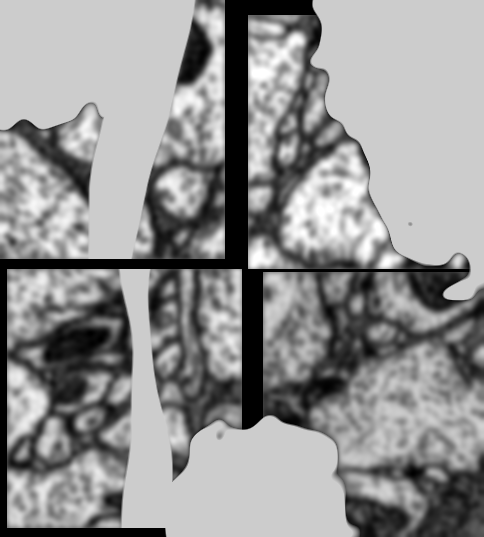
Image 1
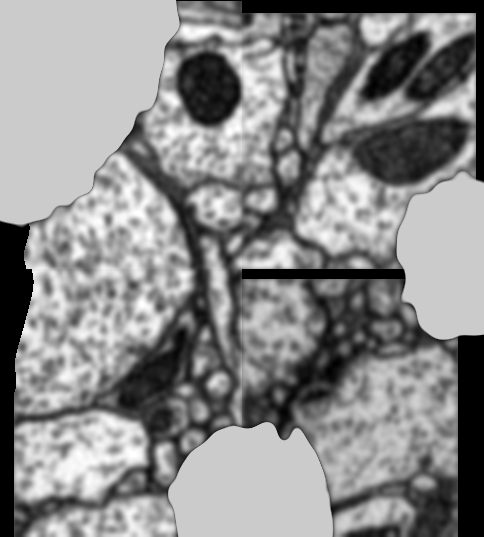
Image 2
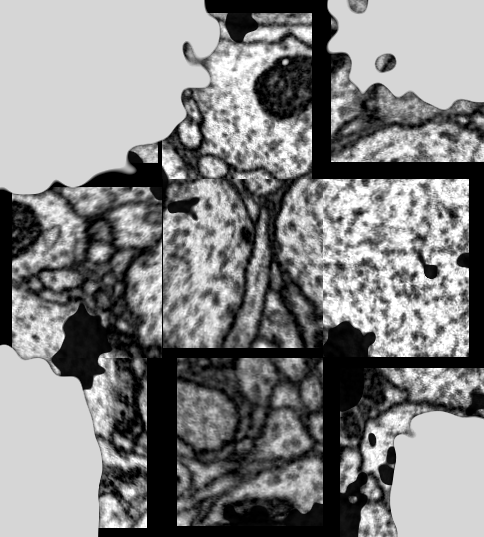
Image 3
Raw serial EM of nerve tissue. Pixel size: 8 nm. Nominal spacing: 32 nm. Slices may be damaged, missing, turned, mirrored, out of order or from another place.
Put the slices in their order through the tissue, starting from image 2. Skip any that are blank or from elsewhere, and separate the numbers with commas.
2, 3, 1

